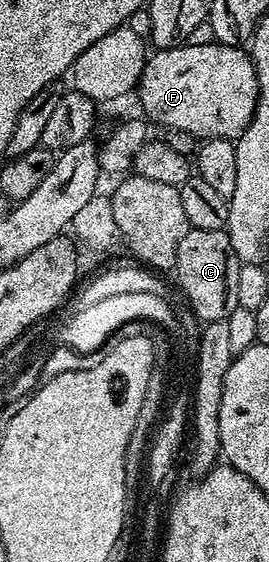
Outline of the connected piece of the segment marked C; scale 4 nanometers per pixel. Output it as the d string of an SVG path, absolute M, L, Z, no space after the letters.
M189 229L178 245L178 257L174 268L175 282L188 298L197 319L204 323L213 323L219 319L228 319L230 313L240 306L238 301L238 269L240 258L230 245L227 230Z

